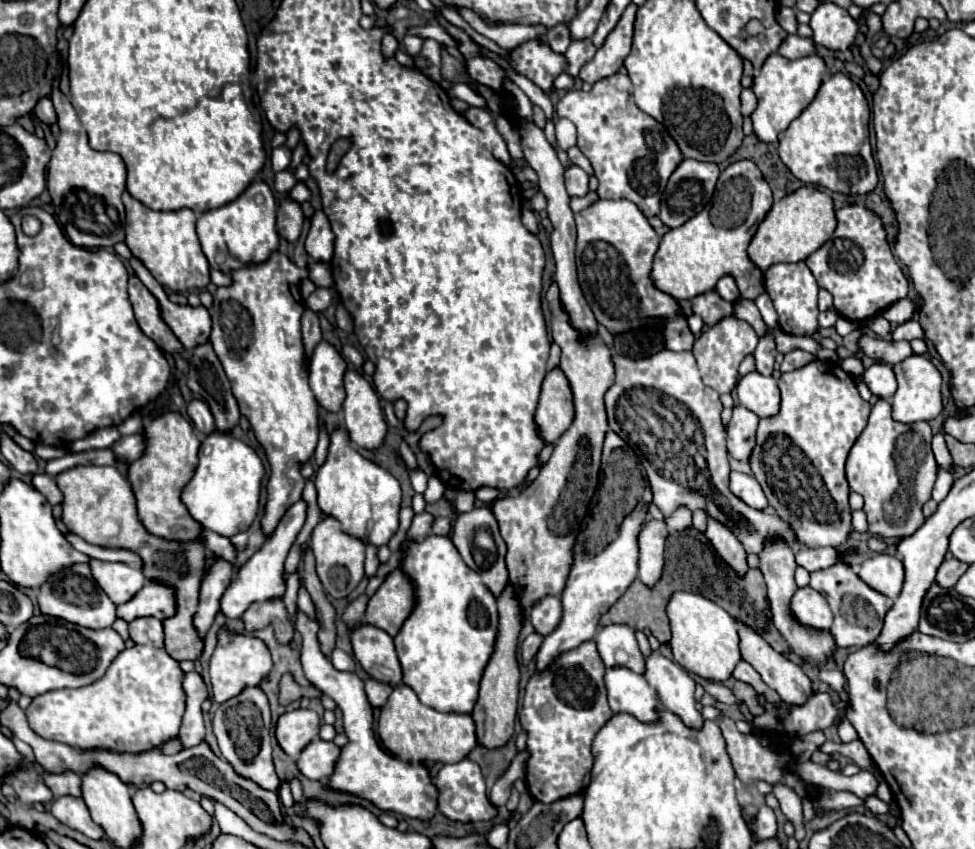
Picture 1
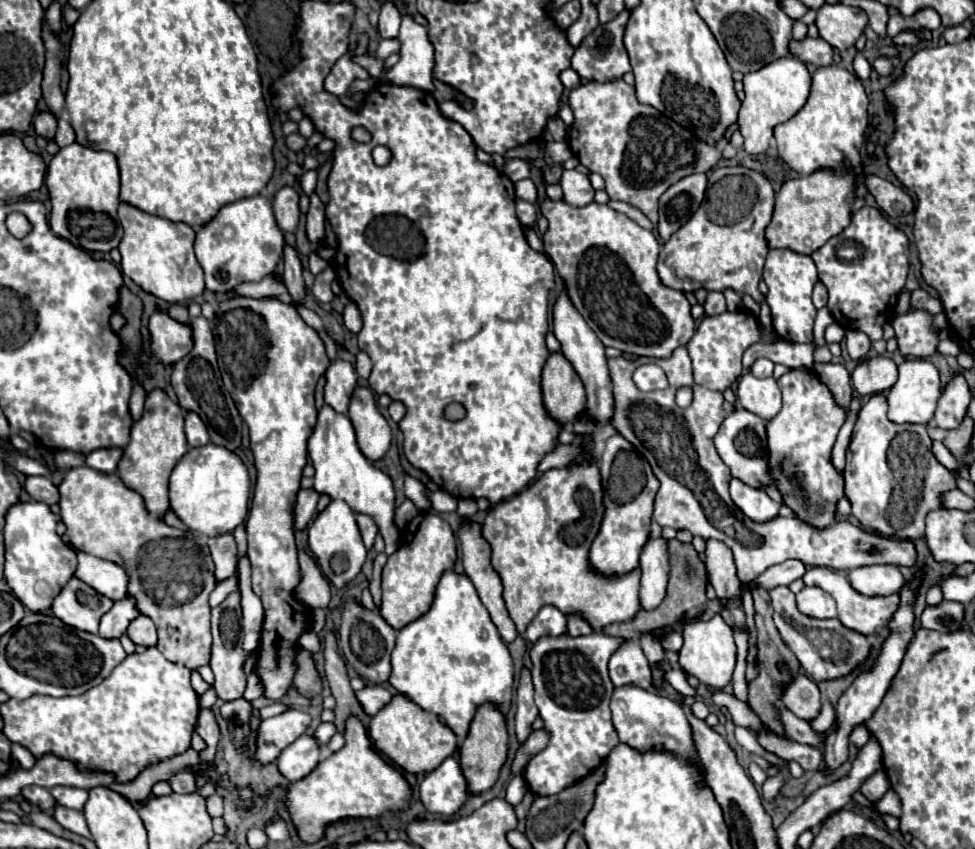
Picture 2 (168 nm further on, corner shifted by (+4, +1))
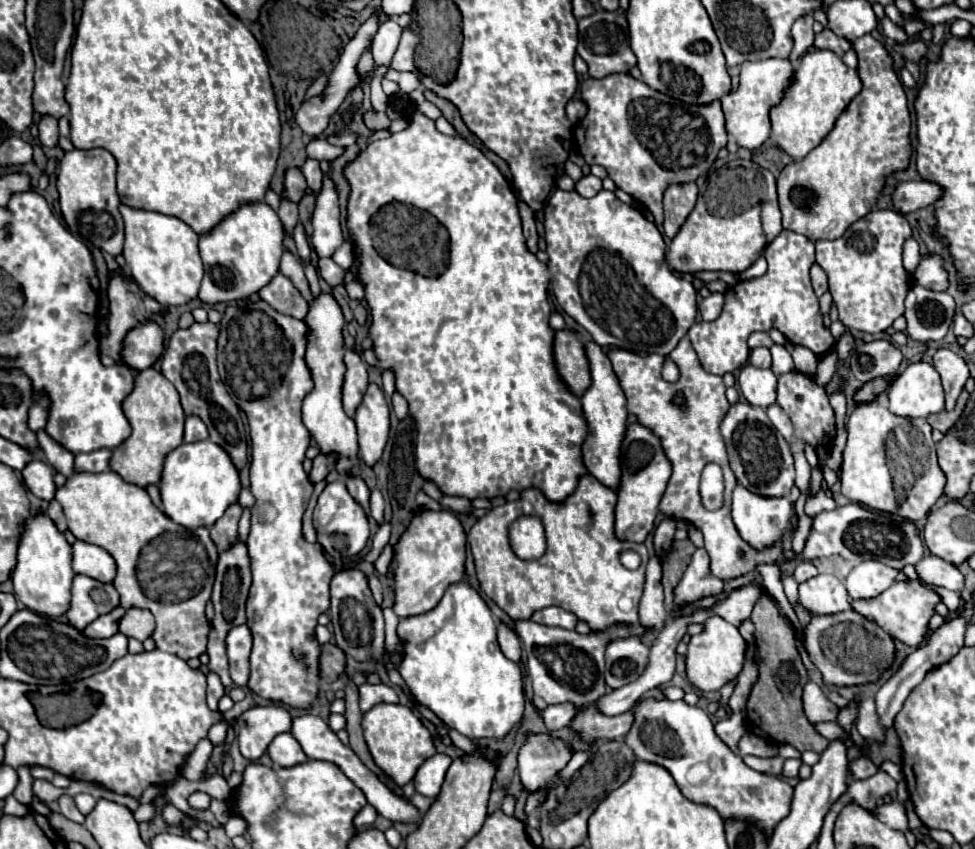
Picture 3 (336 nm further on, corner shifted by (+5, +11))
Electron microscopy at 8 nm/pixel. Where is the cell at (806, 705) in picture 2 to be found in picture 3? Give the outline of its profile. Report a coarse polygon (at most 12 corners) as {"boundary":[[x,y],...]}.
{"boundary":[[816,683],[804,685],[802,703],[810,723],[834,721],[838,707]]}

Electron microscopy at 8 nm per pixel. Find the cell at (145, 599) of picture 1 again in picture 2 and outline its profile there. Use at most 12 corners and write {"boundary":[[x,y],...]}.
{"boundary":[[131,597],[103,615],[99,637],[119,639],[141,613]]}

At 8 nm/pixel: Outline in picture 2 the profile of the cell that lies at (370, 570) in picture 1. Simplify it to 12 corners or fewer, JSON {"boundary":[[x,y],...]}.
{"boundary":[[357,513],[357,525],[365,547],[373,547],[375,519]]}

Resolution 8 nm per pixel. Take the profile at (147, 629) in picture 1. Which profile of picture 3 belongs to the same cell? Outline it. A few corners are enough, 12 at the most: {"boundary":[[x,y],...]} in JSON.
{"boundary":[[132,607],[120,619],[120,633],[144,641],[154,631],[154,615]]}

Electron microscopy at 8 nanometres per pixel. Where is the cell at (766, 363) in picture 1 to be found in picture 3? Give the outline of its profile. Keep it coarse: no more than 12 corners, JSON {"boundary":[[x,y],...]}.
{"boundary":[[766,347],[750,351],[750,365],[770,367],[770,349]]}

